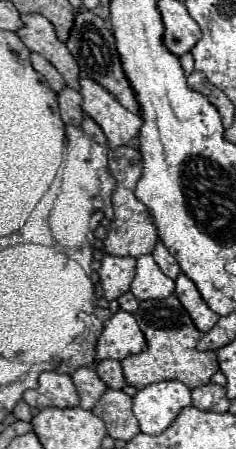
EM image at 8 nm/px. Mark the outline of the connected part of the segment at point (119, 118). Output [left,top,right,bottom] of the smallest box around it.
[80,79,142,147]

